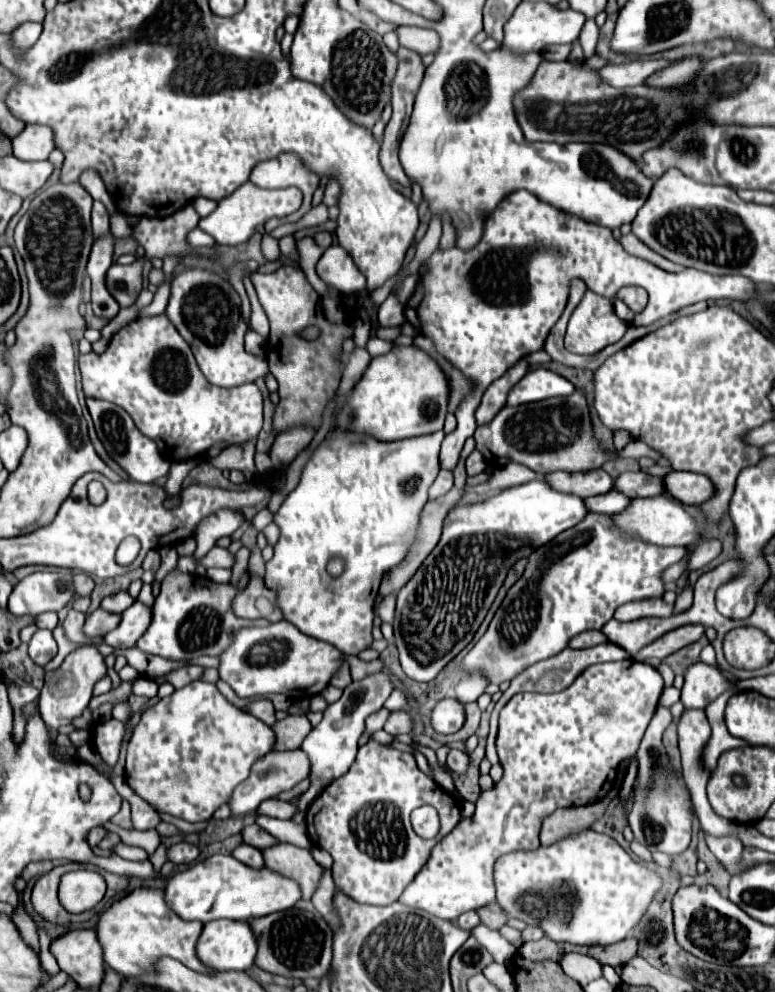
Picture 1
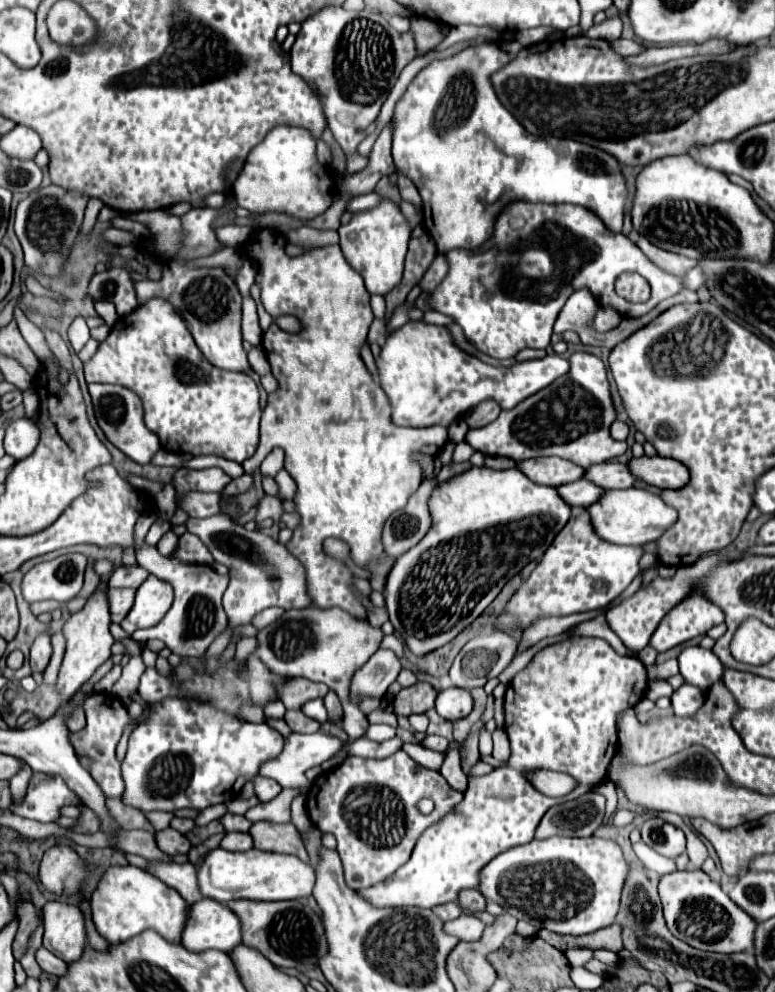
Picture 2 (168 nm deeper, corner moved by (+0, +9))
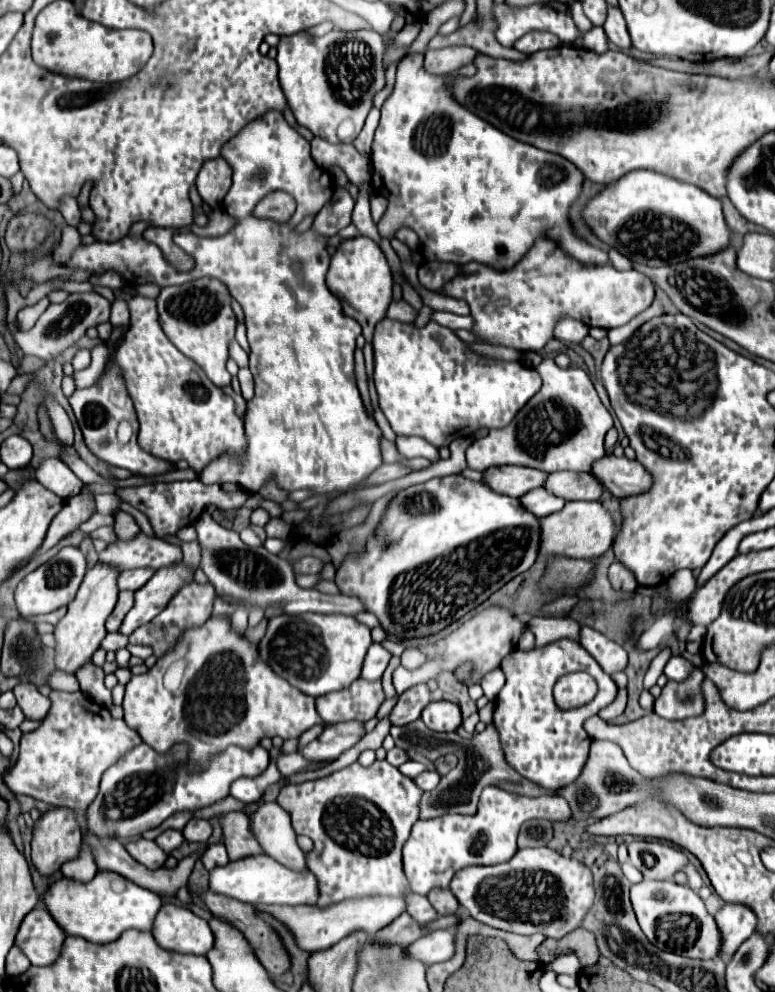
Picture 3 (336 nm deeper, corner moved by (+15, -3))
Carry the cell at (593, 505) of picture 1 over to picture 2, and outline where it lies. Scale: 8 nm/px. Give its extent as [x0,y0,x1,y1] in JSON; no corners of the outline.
[557,479,603,507]

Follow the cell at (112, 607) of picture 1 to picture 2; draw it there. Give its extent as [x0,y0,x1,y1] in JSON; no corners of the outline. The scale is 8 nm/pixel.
[109,565,149,589]

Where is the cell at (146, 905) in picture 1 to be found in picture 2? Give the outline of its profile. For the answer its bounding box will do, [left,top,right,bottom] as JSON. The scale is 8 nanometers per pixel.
[91,865,189,943]

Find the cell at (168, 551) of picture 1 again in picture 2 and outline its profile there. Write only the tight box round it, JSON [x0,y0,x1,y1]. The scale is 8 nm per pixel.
[121,575,173,633]

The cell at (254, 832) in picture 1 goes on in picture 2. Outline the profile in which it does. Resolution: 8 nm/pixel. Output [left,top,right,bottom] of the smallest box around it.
[219,813,251,831]

